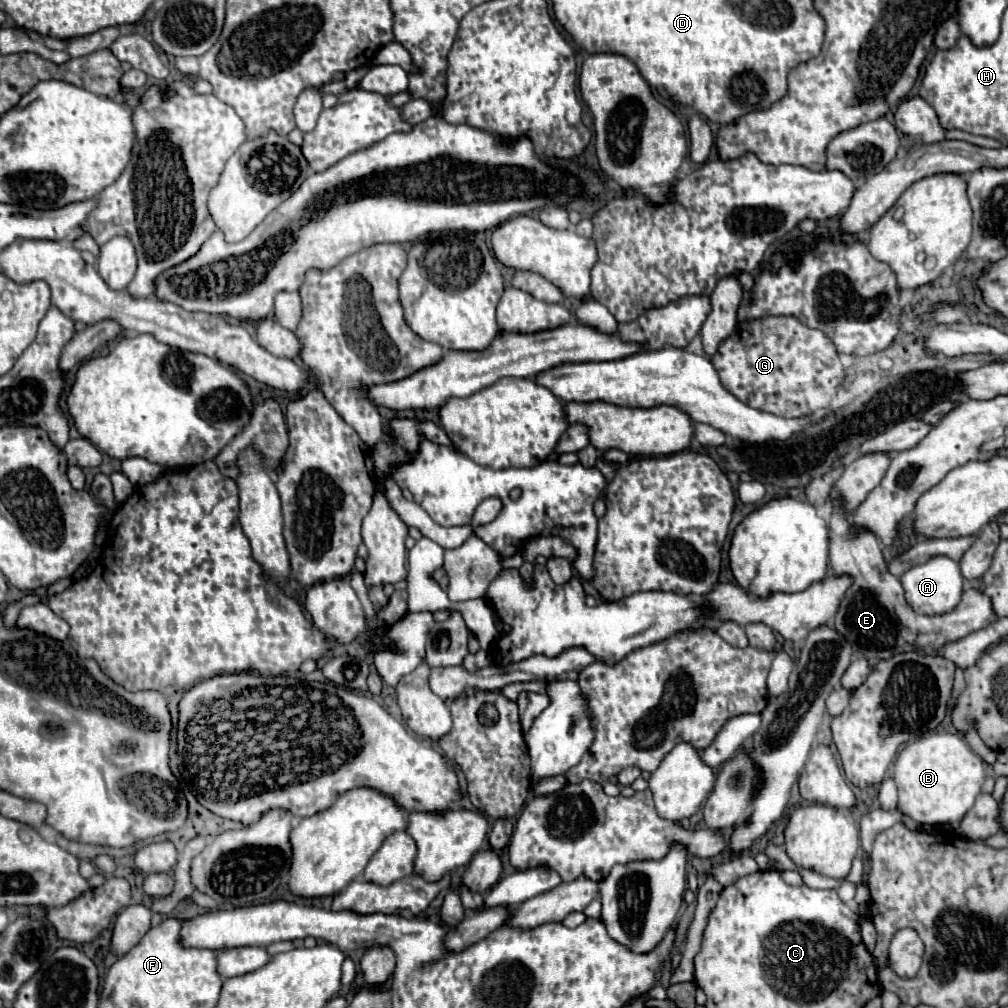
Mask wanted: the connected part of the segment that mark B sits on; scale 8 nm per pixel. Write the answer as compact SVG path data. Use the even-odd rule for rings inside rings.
M927 732L919 740L913 740L905 744L905 748L895 758L895 772L893 780L899 788L899 810L913 818L919 824L959 824L965 816L965 812L973 806L977 794L981 792L983 780L985 780L985 768L981 756L977 756L967 740L959 734L949 732Z

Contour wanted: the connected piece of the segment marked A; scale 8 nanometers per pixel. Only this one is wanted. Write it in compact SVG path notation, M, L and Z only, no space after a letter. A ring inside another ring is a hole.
M935 556L923 564L917 564L909 568L905 574L901 574L901 584L905 590L907 604L921 614L945 614L951 612L957 602L961 600L963 592L963 576L959 572L959 564L949 560L947 556Z

